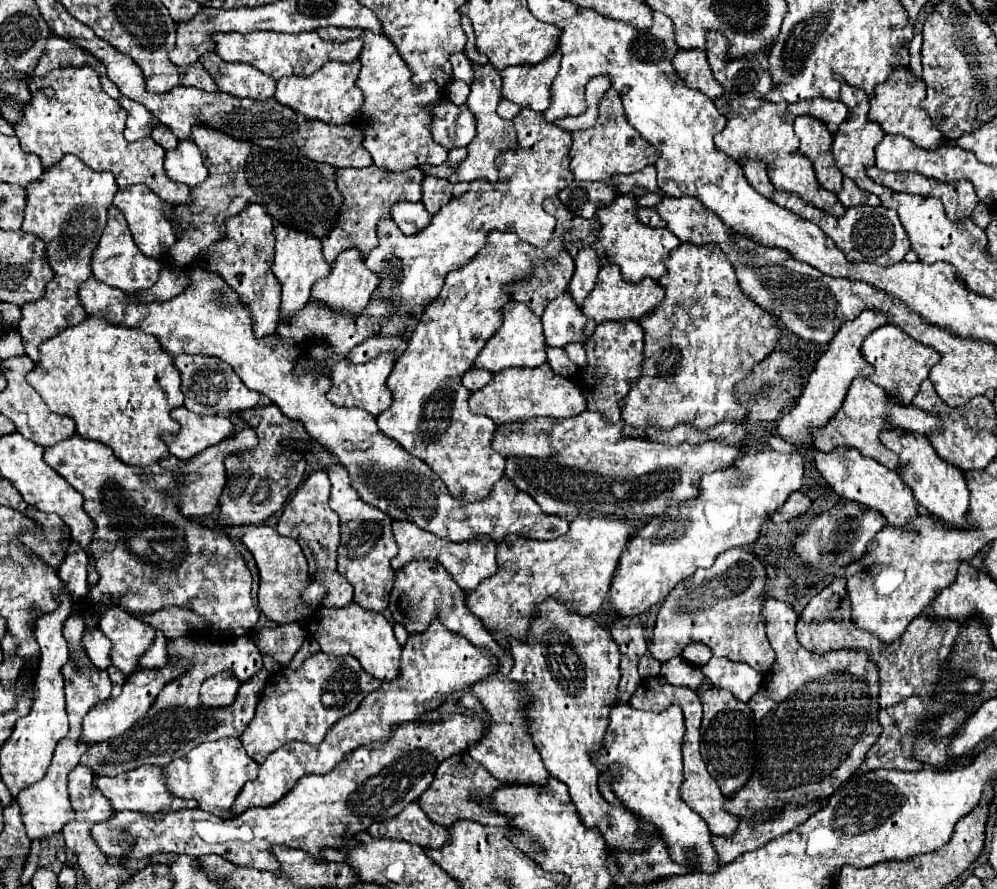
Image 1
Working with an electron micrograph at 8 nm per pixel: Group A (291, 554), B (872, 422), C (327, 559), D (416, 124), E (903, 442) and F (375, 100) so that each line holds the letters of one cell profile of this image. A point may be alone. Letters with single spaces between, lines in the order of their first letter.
A
B
C
D F
E

